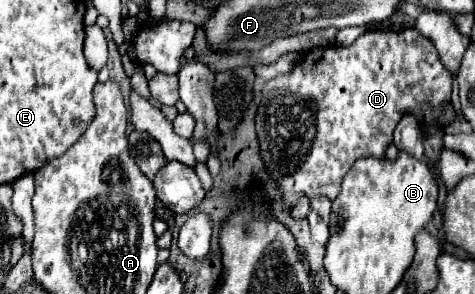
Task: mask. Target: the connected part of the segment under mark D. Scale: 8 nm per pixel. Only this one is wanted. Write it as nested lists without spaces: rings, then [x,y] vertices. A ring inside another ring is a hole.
[[[416,28],[402,32],[374,30],[362,34],[352,46],[326,46],[304,54],[302,62],[292,72],[264,84],[262,102],[256,114],[260,156],[282,194],[284,208],[292,210],[302,196],[326,196],[336,200],[342,178],[358,158],[386,156],[394,128],[406,114],[412,114],[422,128],[446,128],[456,118],[450,94],[452,72],[442,64],[432,40],[424,38]]]

